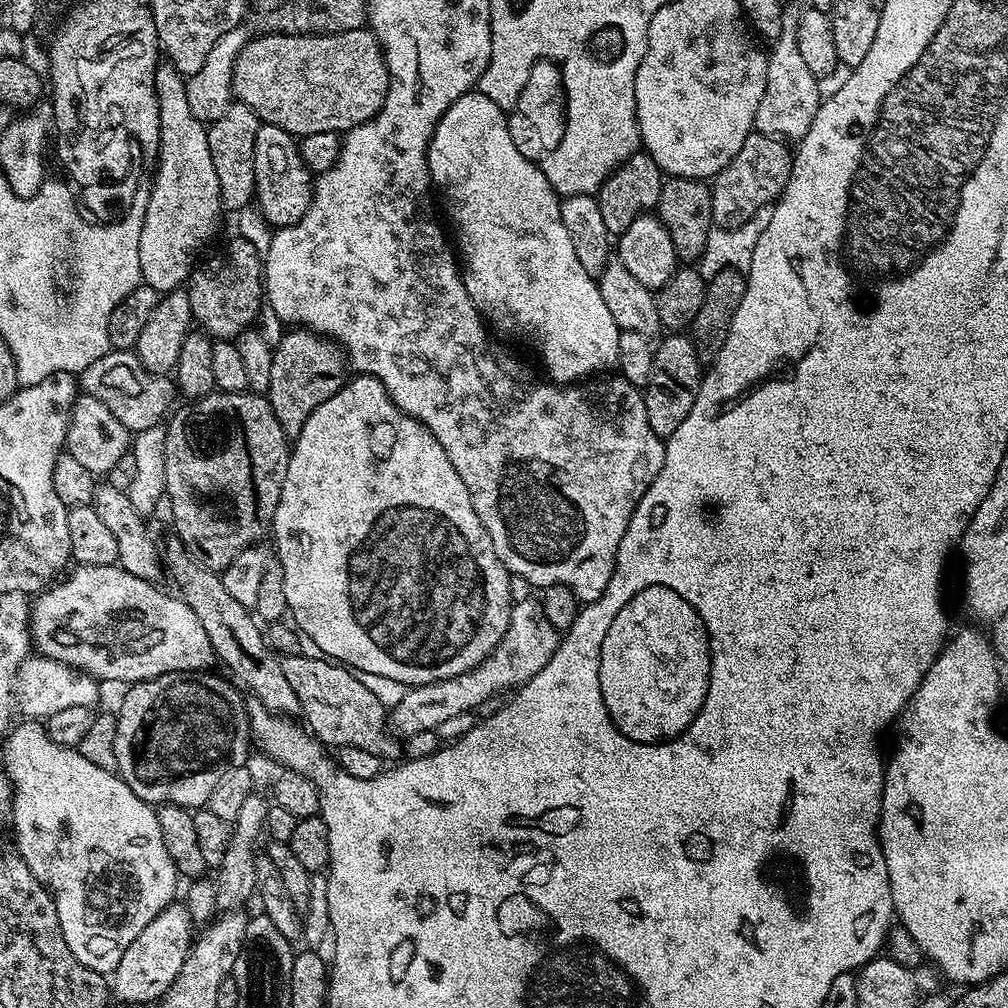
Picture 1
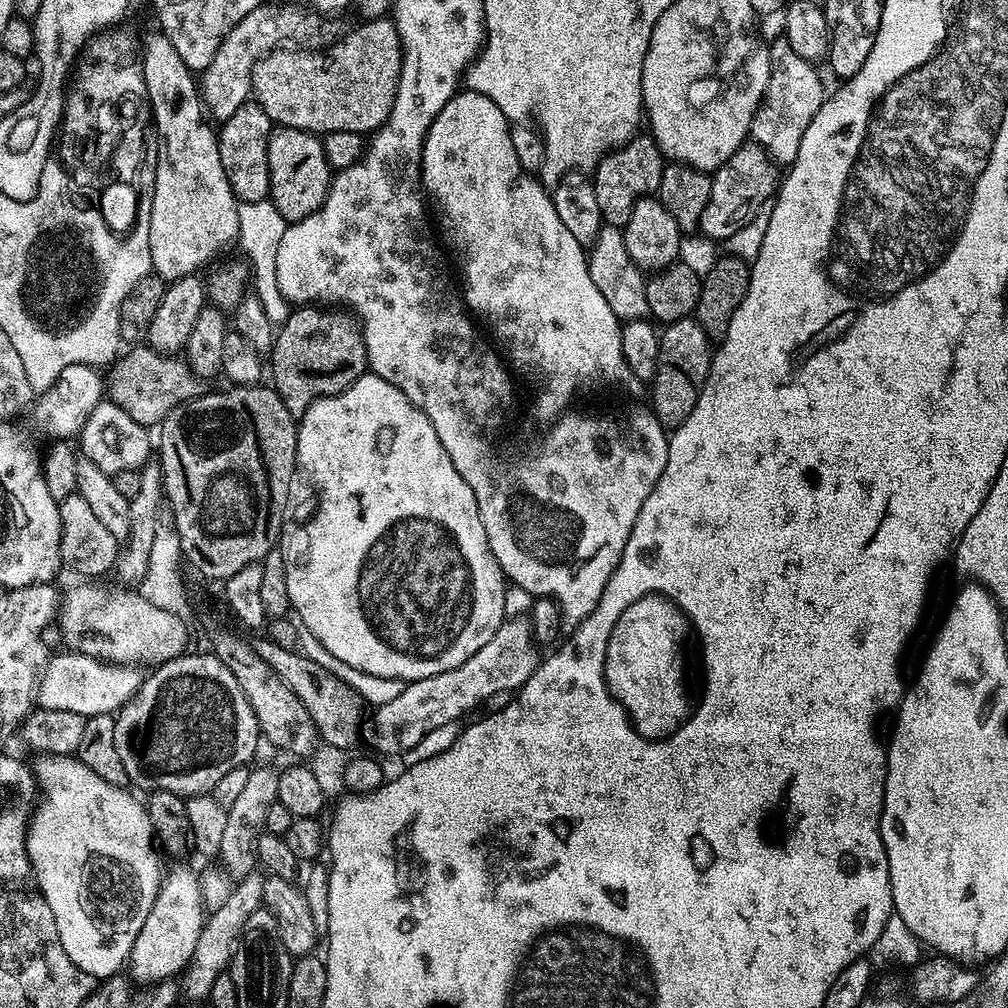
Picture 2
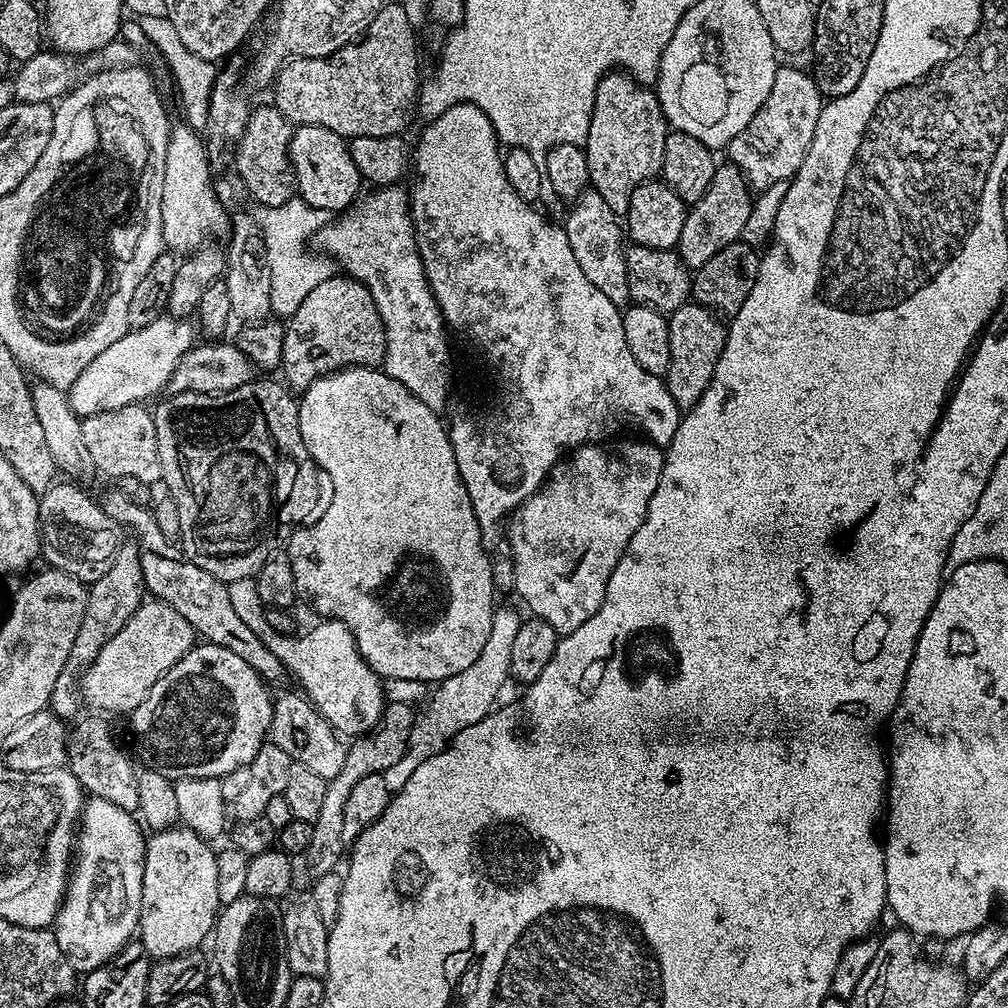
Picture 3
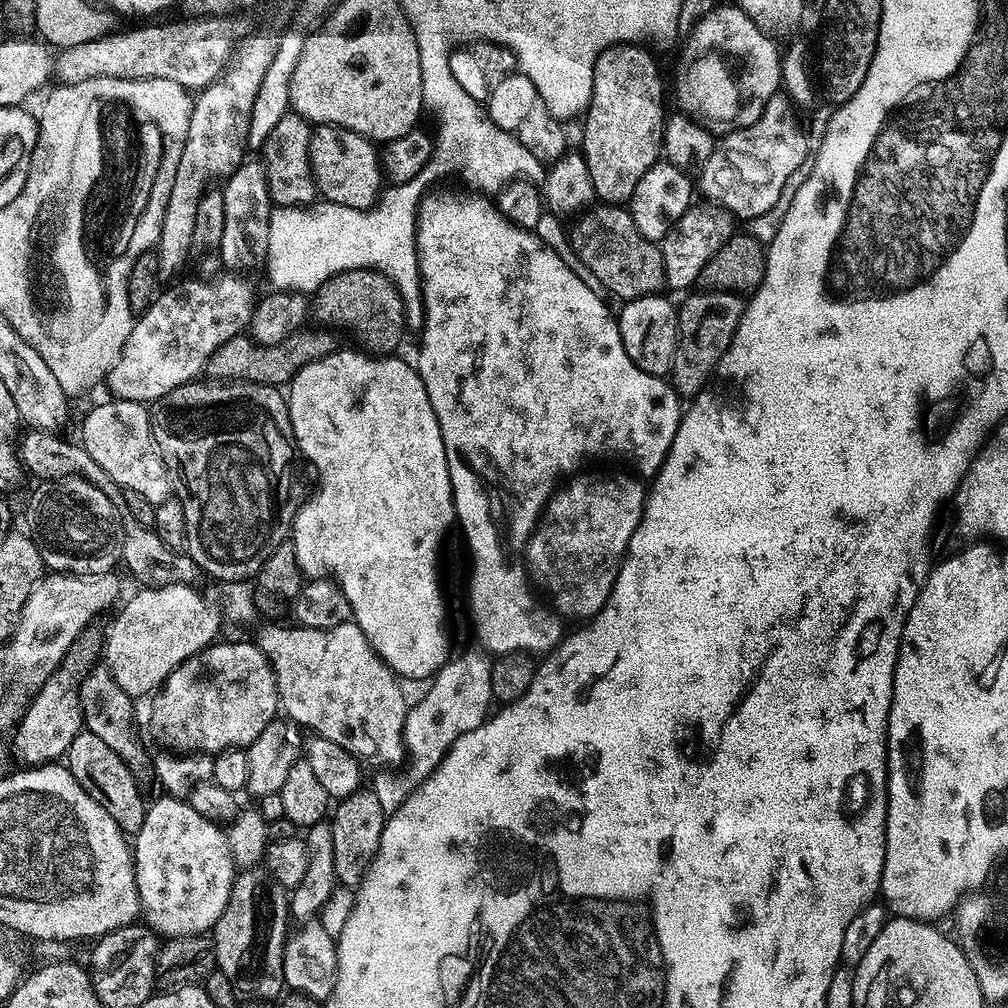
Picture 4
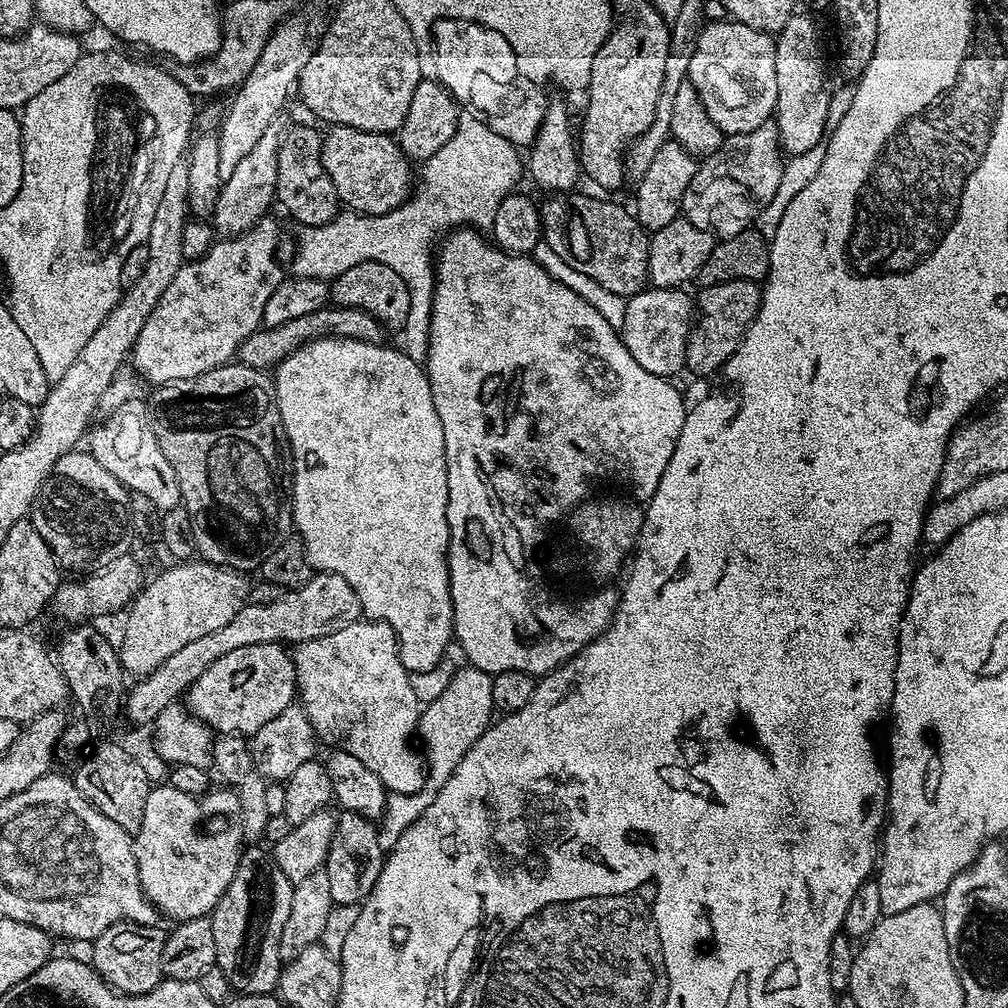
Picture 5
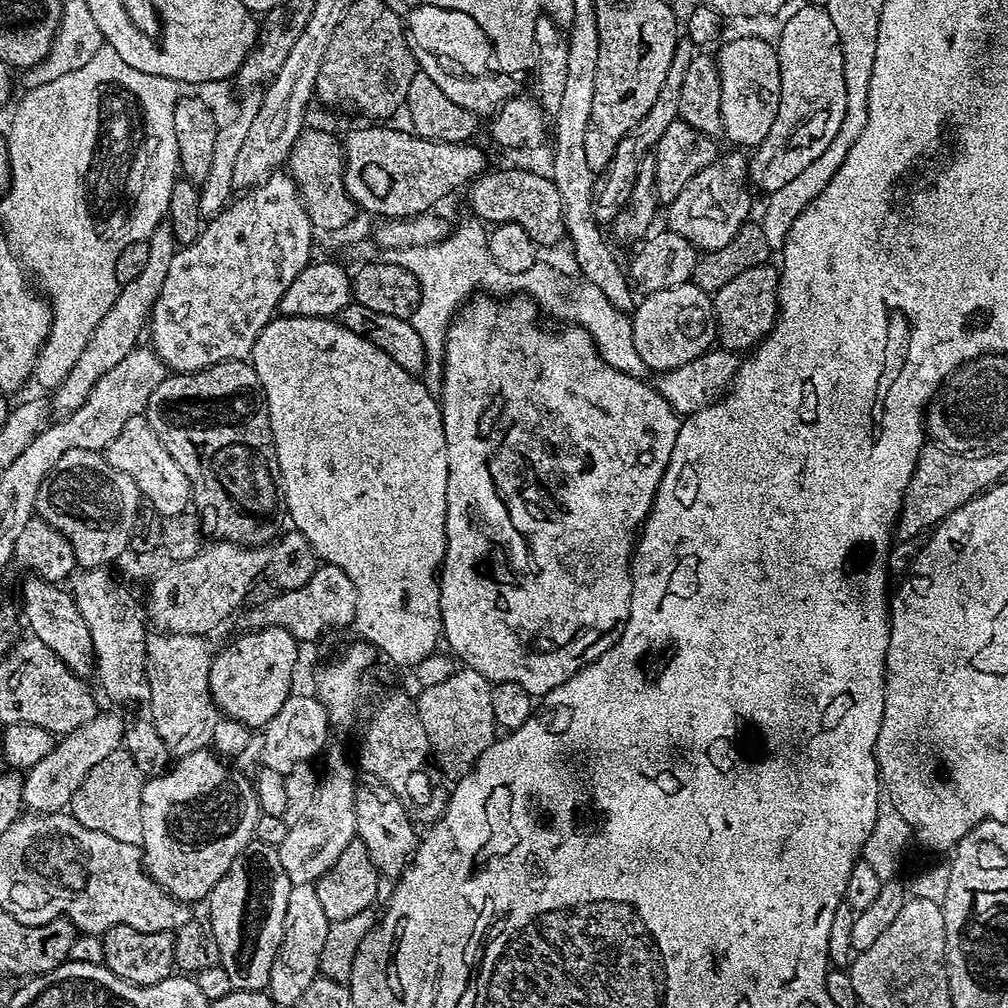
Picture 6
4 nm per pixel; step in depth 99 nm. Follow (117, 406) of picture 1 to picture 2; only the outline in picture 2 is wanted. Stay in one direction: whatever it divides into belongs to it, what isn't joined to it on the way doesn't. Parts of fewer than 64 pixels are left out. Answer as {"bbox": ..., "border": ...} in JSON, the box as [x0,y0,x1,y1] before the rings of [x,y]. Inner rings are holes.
{"bbox":[106,346,210,426],"border":[[[147,346],[129,347],[114,367],[116,370],[112,374],[112,380],[110,376],[106,384],[107,395],[115,404],[122,406],[122,410],[126,410],[126,414],[130,414],[134,422],[145,426],[159,425],[166,414],[179,404],[207,396],[210,391],[209,381],[195,373],[187,359],[176,354],[155,352]]]}

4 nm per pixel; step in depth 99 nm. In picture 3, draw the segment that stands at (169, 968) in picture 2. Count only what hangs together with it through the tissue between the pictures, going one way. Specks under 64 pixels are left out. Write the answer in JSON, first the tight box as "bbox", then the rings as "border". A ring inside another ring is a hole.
{"bbox":[138,826,222,960],"border":[[[173,826],[162,830],[161,832],[152,832],[147,837],[144,846],[144,873],[142,874],[142,910],[140,911],[140,926],[138,929],[139,943],[143,944],[144,949],[148,952],[149,957],[156,960],[165,960],[167,956],[180,954],[182,952],[191,952],[201,947],[200,943],[204,939],[209,939],[210,933],[216,927],[216,917],[222,907],[219,896],[219,874],[216,866],[216,855],[214,848],[211,848],[209,841],[198,835],[194,830],[190,830],[185,826]]]}

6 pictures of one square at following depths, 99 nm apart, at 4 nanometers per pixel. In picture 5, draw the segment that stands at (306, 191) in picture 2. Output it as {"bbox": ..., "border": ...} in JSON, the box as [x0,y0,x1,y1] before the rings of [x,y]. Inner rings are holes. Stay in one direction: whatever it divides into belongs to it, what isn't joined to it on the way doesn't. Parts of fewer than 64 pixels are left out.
{"bbox":[320,124,414,216],"border":[[[341,124],[331,125],[327,131],[320,142],[322,164],[330,182],[334,182],[341,205],[349,204],[356,214],[381,216],[409,199],[414,188],[414,168],[389,133],[367,132]]]}

